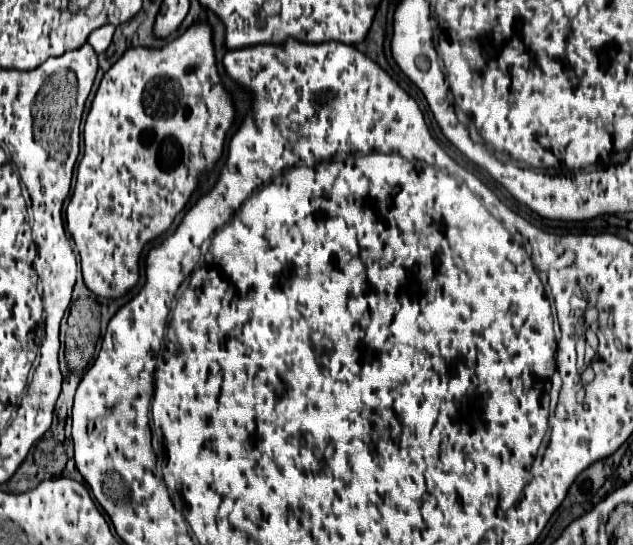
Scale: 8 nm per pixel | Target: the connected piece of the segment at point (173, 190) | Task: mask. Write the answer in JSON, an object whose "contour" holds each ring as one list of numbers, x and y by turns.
{"contour":[[195,24,191,26,183,36,175,38,173,42,169,42,167,46,163,46,161,50,149,50,149,48,129,48,111,68,109,72,103,76,101,86,95,94,95,100,91,104,91,110,87,114,83,138,84,138,84,154,79,168,77,168,77,182,75,182,75,190,73,196,70,197,69,204,65,211,66,230,71,234,79,254,81,254,81,266,83,266,83,276,85,282,91,284,91,290,97,296,105,296,105,298,119,298,123,296,127,290,131,290,137,284,139,278,139,256,143,252,143,246,147,242,151,242,153,238,157,238,159,234,163,234,175,220,175,216,185,208,185,204,189,202,193,190,197,188,197,176,201,176,205,170,211,170,213,162,221,156,223,152,223,142,225,142,225,134,233,124,233,116,235,116,235,108,233,102,229,98,229,92,223,88,221,78,217,74,217,66,215,66,215,54,213,54,213,42,211,42,211,28,207,24]]}

